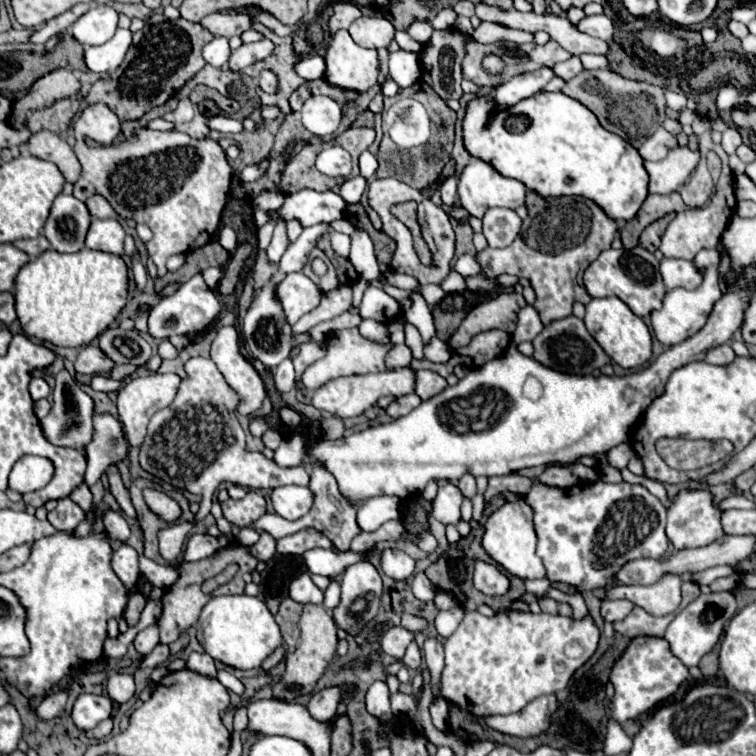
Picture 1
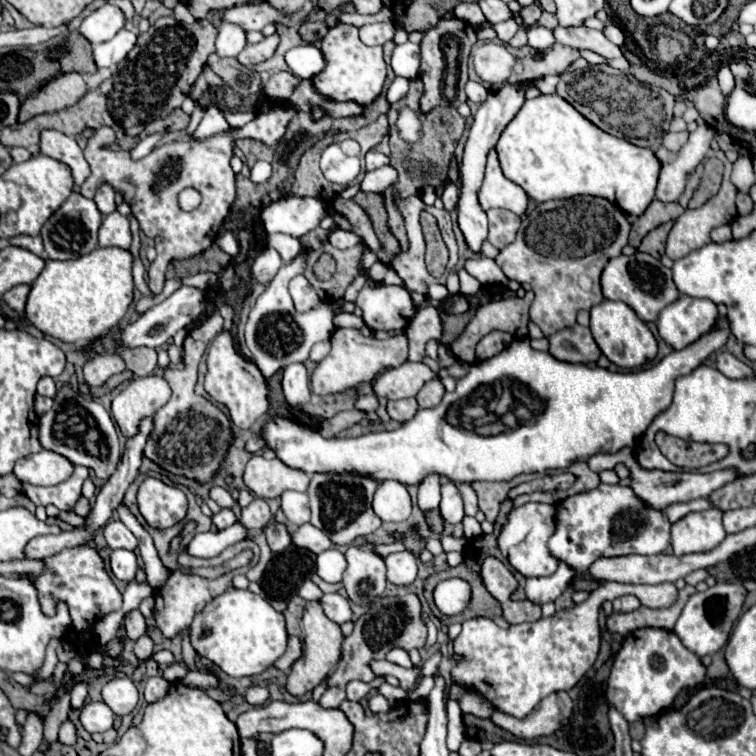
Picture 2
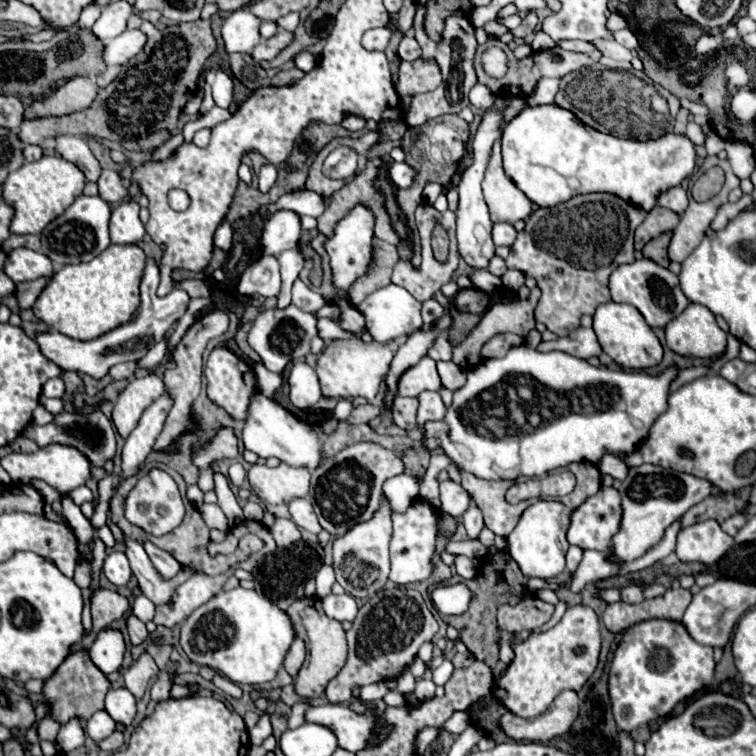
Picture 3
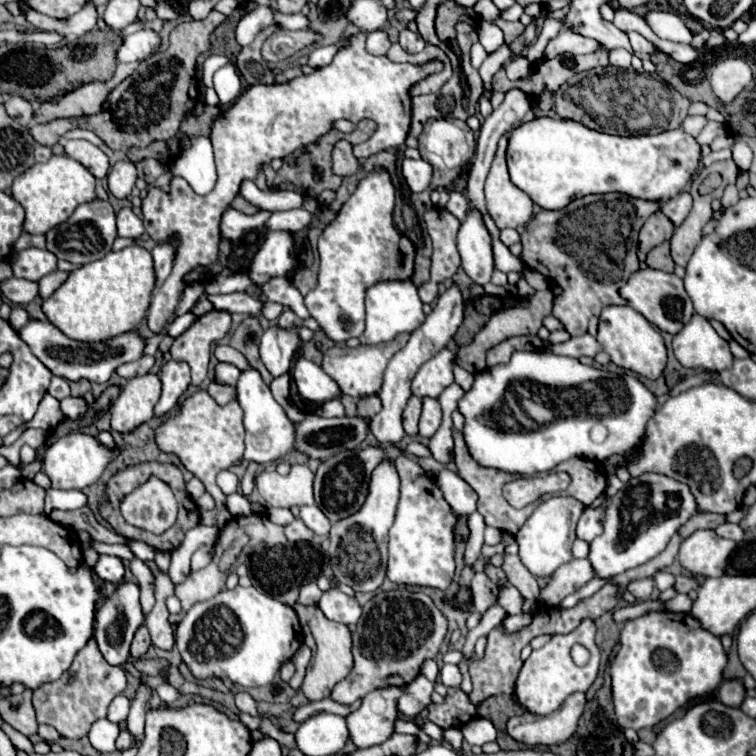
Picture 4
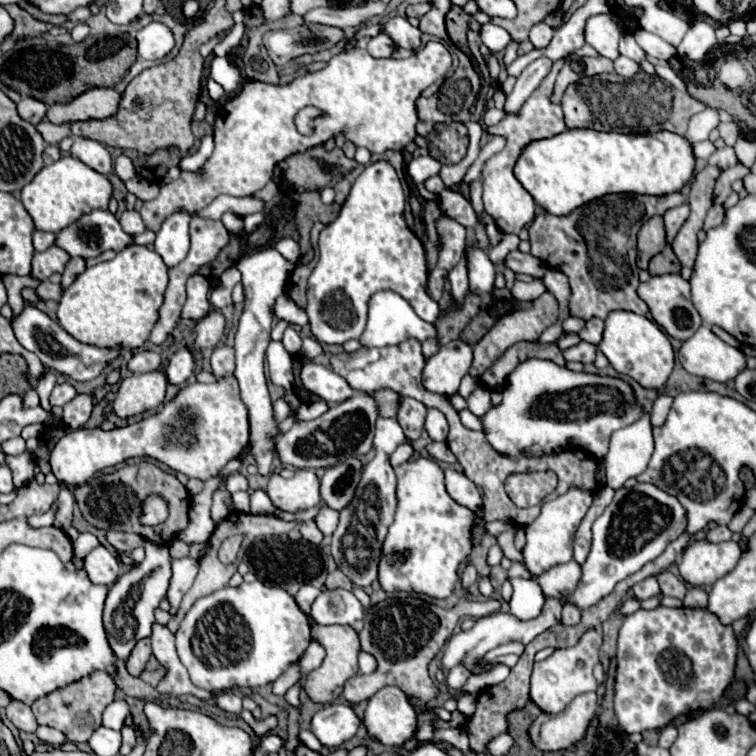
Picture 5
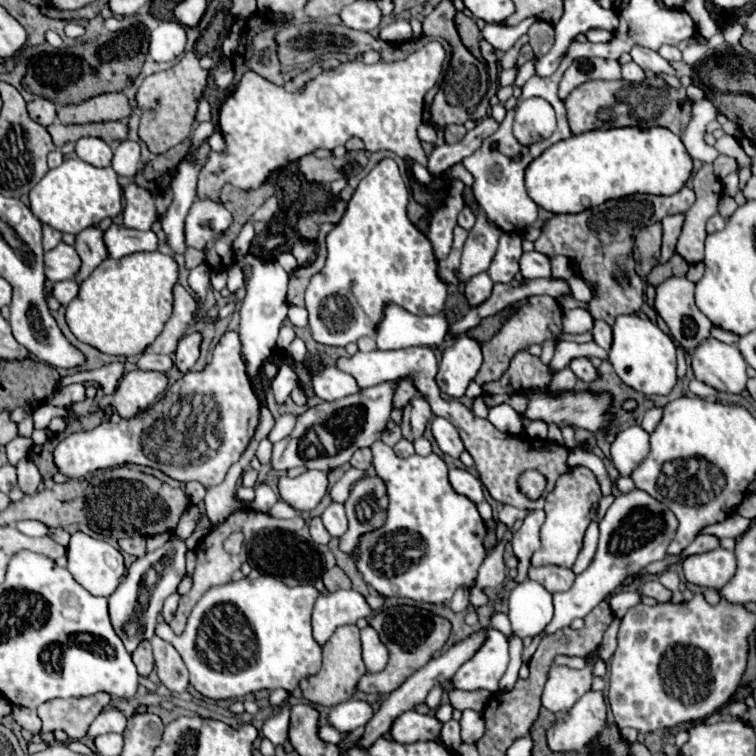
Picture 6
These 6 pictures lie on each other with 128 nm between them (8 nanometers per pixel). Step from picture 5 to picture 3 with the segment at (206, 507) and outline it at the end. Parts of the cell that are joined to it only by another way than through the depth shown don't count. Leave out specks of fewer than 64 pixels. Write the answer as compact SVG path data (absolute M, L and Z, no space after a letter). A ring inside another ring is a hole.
M276 212L270 216L262 230L262 250L268 256L280 256L286 248L296 248L300 238L300 220L294 212ZM256 392L256 396L252 396L252 404L250 404L248 416L244 420L242 440L244 440L246 450L256 452L264 460L269 458L266 460L269 467L278 466L281 463L280 460L288 462L292 466L306 466L306 468L316 468L322 462L320 460L320 446L322 444L320 444L318 434L312 432L306 422L298 420L286 408L282 408L274 398L268 398L260 392Z

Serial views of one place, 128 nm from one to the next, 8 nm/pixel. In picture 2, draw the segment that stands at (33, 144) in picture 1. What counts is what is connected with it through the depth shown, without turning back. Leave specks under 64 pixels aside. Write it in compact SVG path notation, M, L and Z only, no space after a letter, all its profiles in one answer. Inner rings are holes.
M44 130L40 138L40 150L44 156L60 160L72 168L74 182L80 186L88 178L88 162L84 160L84 152L72 136L66 136L58 130Z

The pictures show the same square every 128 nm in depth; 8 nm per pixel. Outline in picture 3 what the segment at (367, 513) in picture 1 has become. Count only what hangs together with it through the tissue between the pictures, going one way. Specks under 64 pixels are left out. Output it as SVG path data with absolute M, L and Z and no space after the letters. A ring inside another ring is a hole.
M400 474L384 482L382 492L392 504L392 512L404 512L420 492L422 478L412 474Z

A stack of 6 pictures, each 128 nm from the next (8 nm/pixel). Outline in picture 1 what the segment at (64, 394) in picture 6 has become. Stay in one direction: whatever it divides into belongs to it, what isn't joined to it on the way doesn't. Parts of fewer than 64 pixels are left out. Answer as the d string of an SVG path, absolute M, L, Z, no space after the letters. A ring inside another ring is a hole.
M36 374L32 378L32 382L30 382L30 394L32 394L32 400L40 400L40 398L48 398L50 396L50 386L44 380L44 376Z

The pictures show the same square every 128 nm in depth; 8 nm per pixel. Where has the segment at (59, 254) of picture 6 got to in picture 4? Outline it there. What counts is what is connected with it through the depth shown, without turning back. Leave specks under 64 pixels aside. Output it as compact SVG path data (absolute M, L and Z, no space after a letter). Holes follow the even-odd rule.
M26 248L24 252L18 252L18 258L12 264L12 270L14 270L16 278L38 282L48 272L56 270L56 262L58 262L58 258L52 256L52 252L48 252L48 250Z

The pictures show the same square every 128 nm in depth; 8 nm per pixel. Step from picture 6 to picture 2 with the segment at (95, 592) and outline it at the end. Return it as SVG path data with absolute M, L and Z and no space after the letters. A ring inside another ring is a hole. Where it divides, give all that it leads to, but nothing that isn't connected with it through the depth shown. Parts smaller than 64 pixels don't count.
M112 550L110 568L112 568L112 572L117 579L126 583L131 582L134 580L138 570L136 554L128 552L128 550Z

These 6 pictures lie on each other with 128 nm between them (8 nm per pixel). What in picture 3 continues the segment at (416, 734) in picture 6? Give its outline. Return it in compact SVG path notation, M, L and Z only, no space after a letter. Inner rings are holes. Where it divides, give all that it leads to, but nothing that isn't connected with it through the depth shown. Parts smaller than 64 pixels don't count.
M348 704L314 706L314 708L308 708L304 716L308 722L330 726L338 736L338 746L350 752L360 752L360 748L364 748L378 720L378 714L374 712L374 708L366 708L364 714L358 714L358 712L352 712Z

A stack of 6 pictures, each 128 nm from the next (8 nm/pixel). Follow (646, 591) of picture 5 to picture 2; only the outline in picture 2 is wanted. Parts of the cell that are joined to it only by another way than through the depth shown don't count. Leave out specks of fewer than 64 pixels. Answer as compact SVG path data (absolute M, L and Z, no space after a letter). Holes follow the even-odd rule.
M620 596L612 604L614 604L614 612L632 612L640 608L640 600L636 600L636 596Z

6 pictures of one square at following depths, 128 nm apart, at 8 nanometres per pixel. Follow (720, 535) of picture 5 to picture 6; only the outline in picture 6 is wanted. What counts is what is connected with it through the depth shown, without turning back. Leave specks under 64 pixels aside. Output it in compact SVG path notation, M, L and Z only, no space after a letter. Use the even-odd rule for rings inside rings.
M698 536L688 548L684 548L678 556L680 560L678 562L684 562L688 556L694 556L694 554L702 554L702 552L710 552L718 548L718 538L716 536Z

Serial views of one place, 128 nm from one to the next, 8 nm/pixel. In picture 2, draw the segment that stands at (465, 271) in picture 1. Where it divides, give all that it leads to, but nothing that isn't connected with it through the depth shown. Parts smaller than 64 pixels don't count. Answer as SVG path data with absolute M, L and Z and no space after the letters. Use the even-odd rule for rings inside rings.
M486 256L466 260L466 266L464 268L474 278L478 278L482 284L506 284L508 282L508 278L502 272L502 268L492 258L486 258Z

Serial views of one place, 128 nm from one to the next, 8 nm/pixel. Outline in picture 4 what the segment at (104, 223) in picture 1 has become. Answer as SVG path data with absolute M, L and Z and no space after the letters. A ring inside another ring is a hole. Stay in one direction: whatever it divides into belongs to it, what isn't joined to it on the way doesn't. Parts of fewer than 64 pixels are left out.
M122 208L116 214L116 226L118 226L118 236L128 236L138 240L144 234L142 220L130 208Z

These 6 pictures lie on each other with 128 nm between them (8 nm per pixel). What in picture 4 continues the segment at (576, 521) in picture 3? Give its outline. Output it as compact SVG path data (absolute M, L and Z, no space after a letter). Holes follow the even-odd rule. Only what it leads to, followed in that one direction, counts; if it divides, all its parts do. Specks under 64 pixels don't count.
M604 506L598 508L598 510L592 510L592 508L584 508L580 520L578 520L578 528L576 528L576 534L578 538L586 540L586 542L592 542L600 532L602 532L602 514L604 514Z

